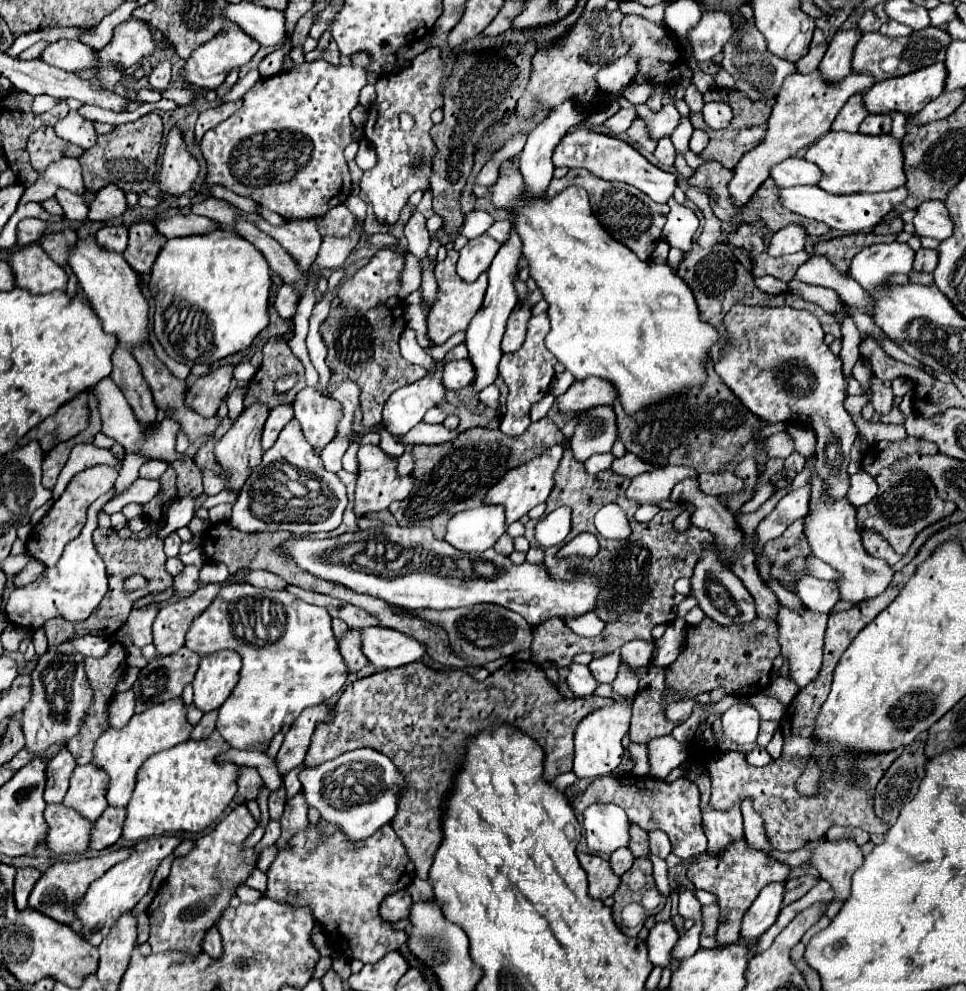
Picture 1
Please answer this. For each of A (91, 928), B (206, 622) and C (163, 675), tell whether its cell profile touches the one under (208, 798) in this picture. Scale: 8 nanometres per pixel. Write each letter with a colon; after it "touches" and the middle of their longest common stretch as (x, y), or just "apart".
A: touches (153, 836)
B: touches (223, 738)
C: apart

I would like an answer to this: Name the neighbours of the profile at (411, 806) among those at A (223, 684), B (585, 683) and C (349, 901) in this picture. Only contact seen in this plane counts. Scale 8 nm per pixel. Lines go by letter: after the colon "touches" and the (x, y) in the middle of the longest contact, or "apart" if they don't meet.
A: apart
B: touches (584, 698)
C: touches (404, 847)

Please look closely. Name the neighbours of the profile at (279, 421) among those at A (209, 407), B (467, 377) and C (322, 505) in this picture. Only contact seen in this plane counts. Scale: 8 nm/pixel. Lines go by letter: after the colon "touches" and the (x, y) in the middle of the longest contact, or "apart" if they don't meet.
A: apart
B: apart
C: touches (278, 435)

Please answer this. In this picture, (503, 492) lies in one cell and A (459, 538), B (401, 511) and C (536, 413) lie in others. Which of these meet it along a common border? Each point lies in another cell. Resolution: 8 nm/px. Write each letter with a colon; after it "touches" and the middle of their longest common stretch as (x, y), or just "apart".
A: touches (503, 510)
B: touches (517, 467)
C: apart

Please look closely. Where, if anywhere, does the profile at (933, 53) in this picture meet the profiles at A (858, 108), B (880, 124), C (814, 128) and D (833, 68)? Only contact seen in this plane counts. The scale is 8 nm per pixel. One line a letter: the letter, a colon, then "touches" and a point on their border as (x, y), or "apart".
A: apart
B: apart
C: touches (864, 73)
D: touches (852, 51)

